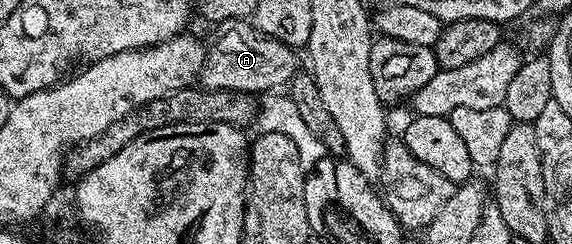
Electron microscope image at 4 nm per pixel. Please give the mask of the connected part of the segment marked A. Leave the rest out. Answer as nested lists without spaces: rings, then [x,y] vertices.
[[[228,19],[216,24],[217,40],[208,44],[203,68],[204,86],[214,91],[248,91],[269,93],[280,83],[288,84],[298,73],[298,52],[278,39],[267,39],[254,29],[252,22]]]

